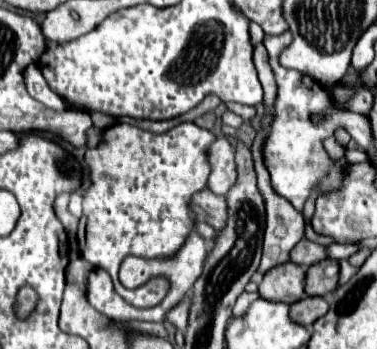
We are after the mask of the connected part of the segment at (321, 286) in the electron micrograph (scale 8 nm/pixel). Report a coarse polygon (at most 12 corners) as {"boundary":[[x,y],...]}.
{"boundary":[[321,260],[307,270],[307,296],[327,296],[339,280],[339,262]]}

